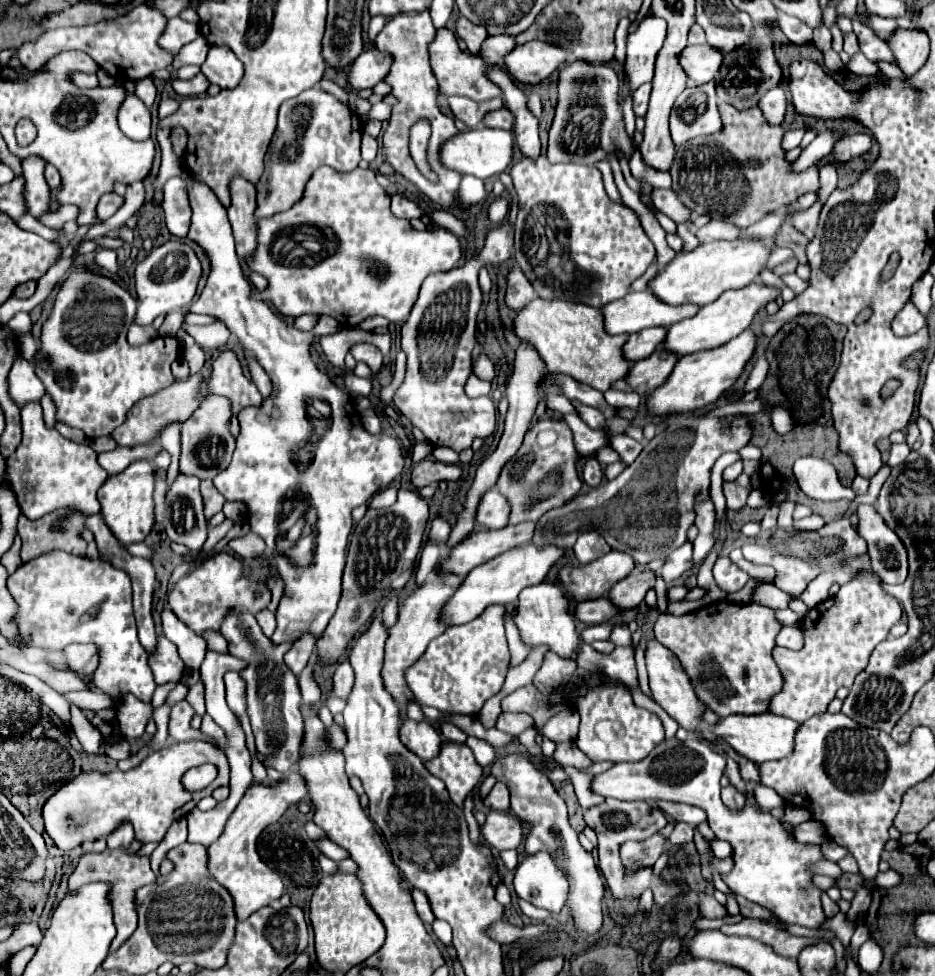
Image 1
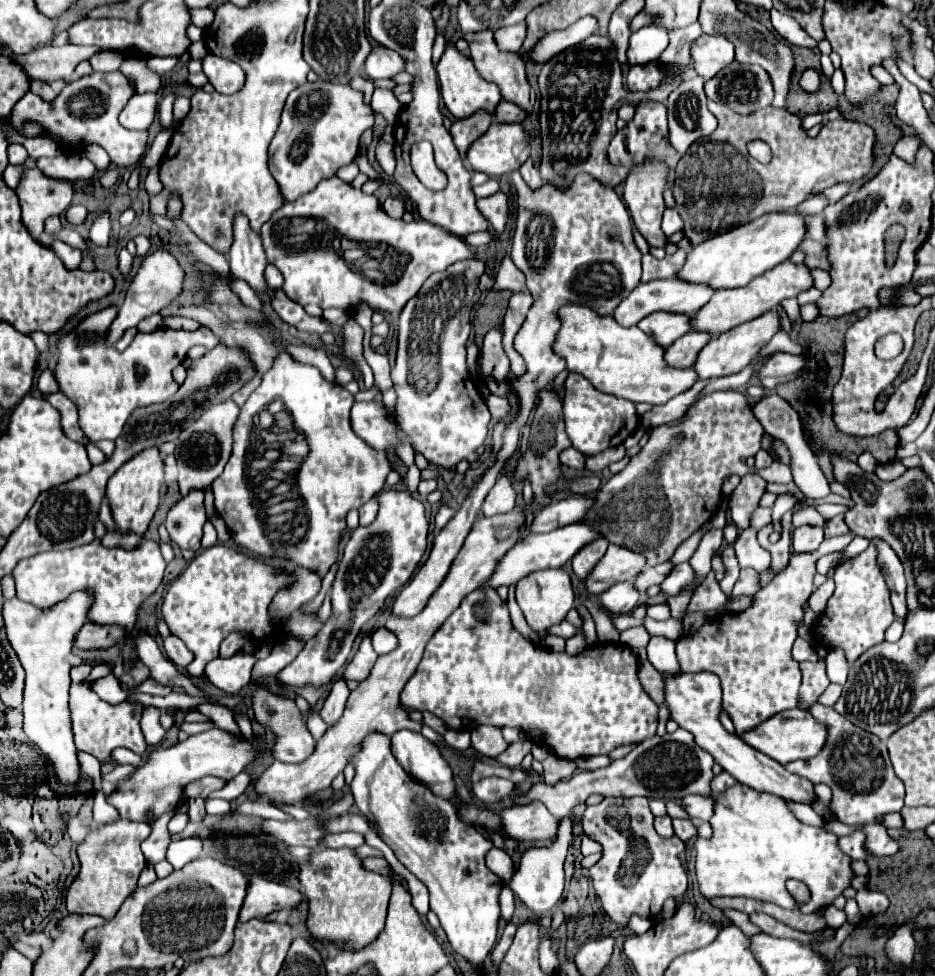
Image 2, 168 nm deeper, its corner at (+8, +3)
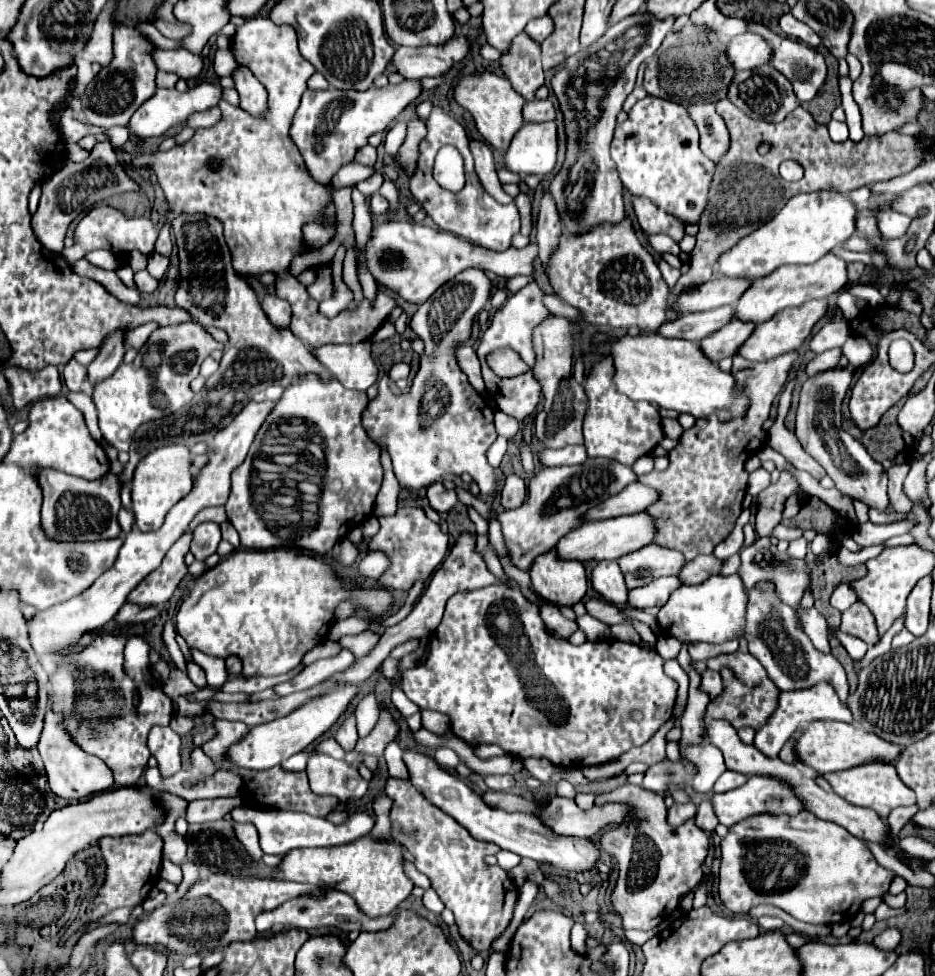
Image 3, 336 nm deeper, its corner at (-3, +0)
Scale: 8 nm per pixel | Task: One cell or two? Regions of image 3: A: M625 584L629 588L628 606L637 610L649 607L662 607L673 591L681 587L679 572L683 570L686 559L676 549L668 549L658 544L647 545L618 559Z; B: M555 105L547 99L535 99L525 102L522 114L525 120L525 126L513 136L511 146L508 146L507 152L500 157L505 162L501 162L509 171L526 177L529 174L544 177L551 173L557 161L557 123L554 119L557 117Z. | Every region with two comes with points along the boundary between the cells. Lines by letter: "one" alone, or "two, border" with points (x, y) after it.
A: two, border (678, 575), (657, 577), (646, 584), (629, 590)
B: two, border (553, 120), (539, 122), (526, 122)

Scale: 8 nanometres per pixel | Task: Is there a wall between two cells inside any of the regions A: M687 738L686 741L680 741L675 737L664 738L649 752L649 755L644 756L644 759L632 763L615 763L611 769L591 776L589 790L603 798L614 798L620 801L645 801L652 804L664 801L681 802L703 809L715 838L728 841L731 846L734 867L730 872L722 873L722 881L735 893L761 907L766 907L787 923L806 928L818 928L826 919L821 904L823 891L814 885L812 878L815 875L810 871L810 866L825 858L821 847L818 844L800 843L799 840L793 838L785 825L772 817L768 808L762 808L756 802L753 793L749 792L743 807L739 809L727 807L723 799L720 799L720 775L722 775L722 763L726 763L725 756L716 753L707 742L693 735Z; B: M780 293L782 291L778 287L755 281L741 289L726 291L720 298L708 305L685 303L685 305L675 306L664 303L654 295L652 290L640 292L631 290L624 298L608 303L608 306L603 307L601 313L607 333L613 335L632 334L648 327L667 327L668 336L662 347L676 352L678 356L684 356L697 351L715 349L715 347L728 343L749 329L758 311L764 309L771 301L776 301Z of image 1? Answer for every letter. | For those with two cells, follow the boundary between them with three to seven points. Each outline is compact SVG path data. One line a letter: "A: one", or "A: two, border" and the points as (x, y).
A: one
B: two, border (700, 306), (695, 314), (674, 322), (669, 328)

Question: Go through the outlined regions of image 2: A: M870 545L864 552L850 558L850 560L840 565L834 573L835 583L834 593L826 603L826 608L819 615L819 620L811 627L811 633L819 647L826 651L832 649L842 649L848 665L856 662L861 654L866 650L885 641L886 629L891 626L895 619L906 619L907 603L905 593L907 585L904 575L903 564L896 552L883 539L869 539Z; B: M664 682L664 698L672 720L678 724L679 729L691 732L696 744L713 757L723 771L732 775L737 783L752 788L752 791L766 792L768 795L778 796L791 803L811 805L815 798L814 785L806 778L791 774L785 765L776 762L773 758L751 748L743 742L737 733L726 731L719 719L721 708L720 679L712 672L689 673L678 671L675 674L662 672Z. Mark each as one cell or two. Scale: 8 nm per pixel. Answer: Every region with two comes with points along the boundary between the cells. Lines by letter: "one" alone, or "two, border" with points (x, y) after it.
A: two, border (870, 545), (875, 548), (876, 562), (888, 588), (893, 613), (898, 617)
B: one

